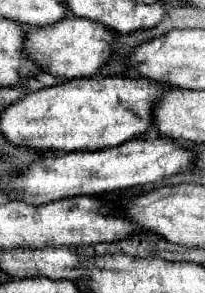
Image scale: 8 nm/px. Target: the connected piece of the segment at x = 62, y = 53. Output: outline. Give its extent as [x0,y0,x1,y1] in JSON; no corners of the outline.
[29,16,115,78]

